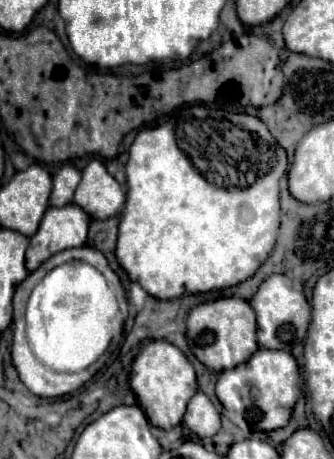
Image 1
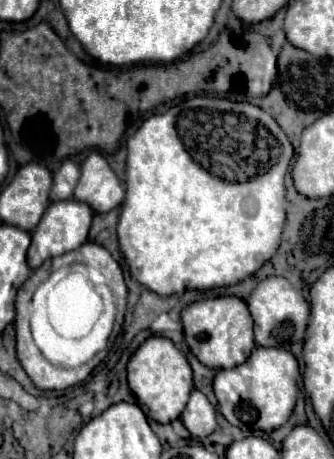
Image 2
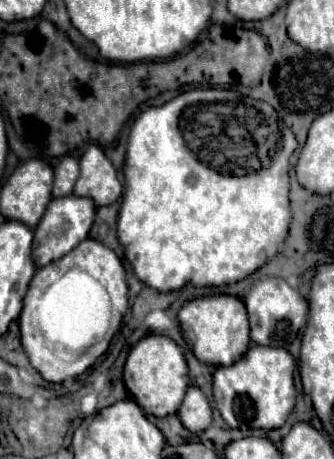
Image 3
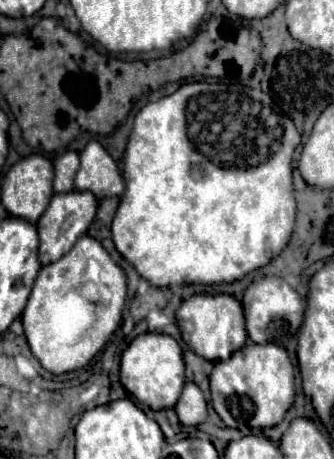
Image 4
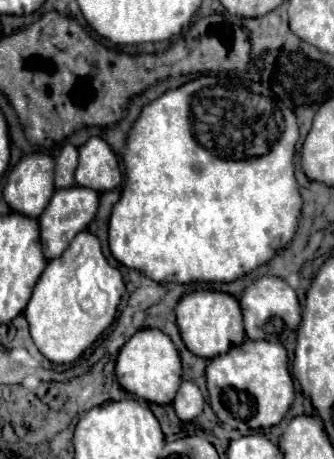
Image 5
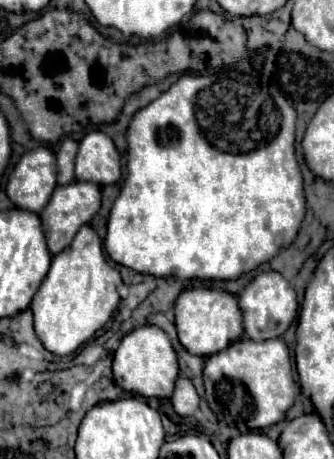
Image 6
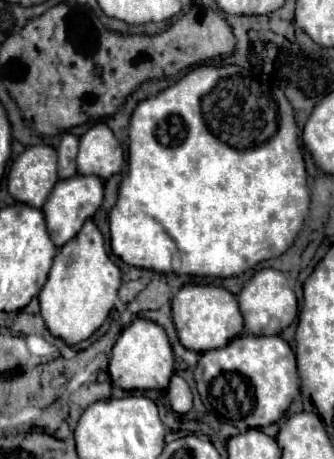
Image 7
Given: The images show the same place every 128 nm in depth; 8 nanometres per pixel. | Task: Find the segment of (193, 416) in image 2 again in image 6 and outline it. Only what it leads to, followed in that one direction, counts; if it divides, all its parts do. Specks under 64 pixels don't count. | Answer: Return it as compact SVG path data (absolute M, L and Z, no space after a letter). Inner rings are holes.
M178 378L174 394L172 394L172 406L174 406L176 414L180 414L180 416L194 414L198 408L198 402L200 402L200 398L198 398L192 382L186 378Z

